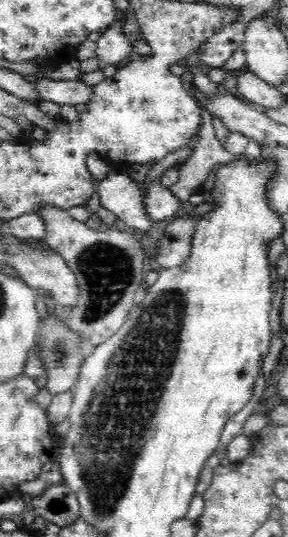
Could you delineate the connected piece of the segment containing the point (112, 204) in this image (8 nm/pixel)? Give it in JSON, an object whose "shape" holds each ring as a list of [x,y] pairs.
{"shape":[[[111,171],[97,187],[100,206],[122,219],[125,225],[148,231],[152,229],[154,220],[143,209],[146,182],[139,183],[124,173]]]}

